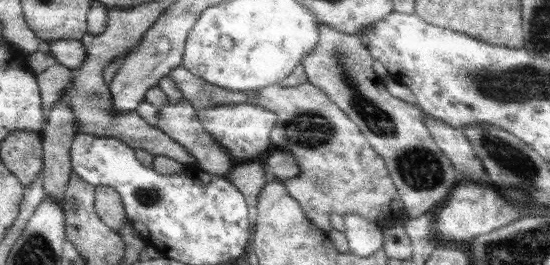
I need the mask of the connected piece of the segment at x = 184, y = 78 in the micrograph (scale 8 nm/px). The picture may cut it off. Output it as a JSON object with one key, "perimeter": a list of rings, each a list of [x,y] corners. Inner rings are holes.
{"perimeter":[[[182,65],[175,67],[168,75],[177,84],[182,97],[197,110],[213,108],[219,105],[229,105],[229,103],[245,103],[245,101],[251,103],[253,101],[251,97],[247,97],[241,91],[229,91],[229,89],[210,84],[192,75]]]}

